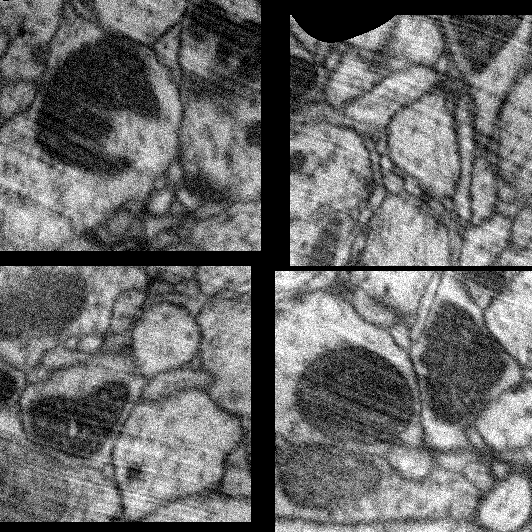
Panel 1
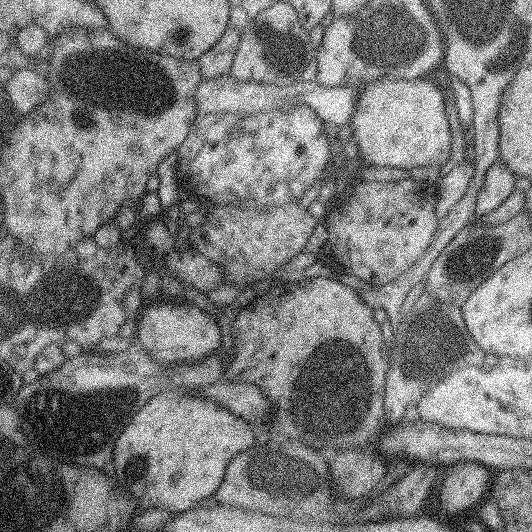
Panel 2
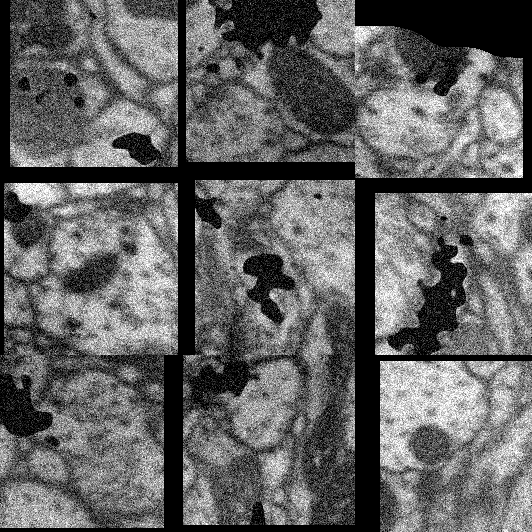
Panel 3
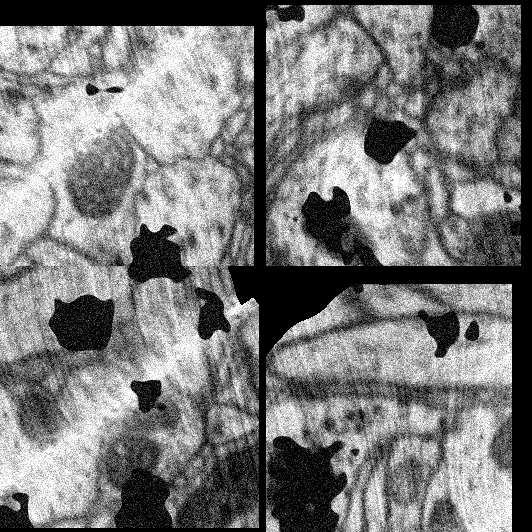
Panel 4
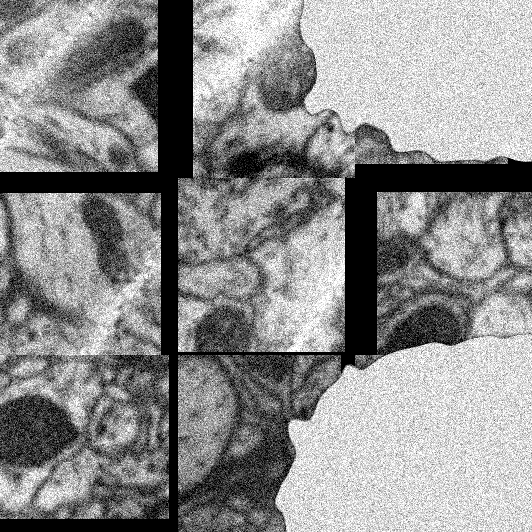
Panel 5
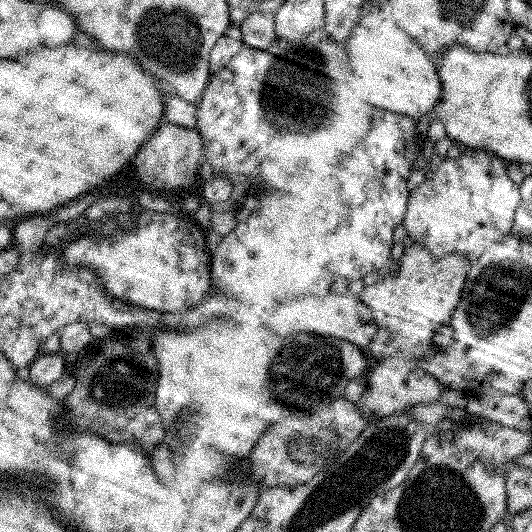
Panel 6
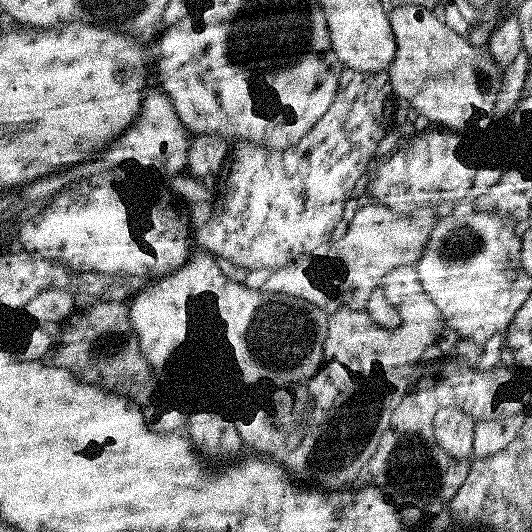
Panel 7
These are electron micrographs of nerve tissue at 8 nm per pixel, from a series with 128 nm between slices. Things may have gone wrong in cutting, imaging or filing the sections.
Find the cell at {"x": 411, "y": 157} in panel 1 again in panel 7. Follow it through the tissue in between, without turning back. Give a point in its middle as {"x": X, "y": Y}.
{"x": 363, "y": 32}

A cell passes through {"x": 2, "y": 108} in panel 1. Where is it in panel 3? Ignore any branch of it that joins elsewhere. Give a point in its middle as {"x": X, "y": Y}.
{"x": 43, "y": 459}

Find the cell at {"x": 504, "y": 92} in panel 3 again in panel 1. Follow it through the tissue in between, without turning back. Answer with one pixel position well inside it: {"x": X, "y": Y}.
{"x": 510, "y": 505}

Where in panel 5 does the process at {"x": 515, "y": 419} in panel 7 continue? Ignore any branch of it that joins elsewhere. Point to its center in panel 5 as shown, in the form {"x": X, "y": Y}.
{"x": 113, "y": 428}

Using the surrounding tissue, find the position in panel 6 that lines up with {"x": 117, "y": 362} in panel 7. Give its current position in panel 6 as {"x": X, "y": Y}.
{"x": 134, "y": 400}

